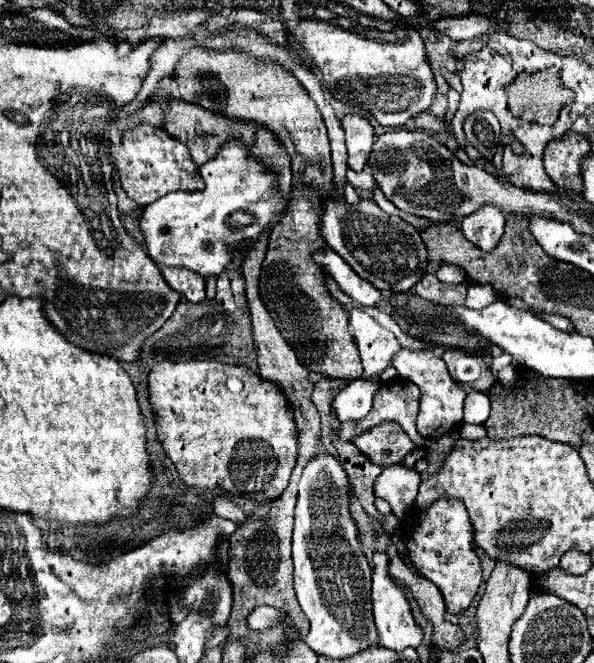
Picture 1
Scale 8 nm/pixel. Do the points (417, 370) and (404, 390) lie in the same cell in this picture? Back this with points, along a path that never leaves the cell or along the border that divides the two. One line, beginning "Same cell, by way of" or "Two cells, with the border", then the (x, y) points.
Two cells, with the border (398, 377), (406, 378), (407, 380), (414, 382), (419, 387), (420, 398), (416, 427), (419, 431), (419, 434), (426, 440)

